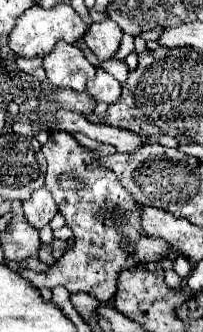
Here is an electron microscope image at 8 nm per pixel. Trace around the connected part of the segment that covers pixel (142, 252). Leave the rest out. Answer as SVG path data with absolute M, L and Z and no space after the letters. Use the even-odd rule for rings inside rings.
M51 133L49 141L41 147L43 149L43 155L47 159L47 175L45 175L45 185L51 189L53 193L53 187L55 189L55 201L57 201L57 207L59 207L59 213L65 217L67 221L67 227L73 231L75 235L75 245L49 269L49 273L35 273L27 268L19 270L19 274L25 279L33 283L35 289L53 289L57 285L63 285L69 293L89 293L93 295L97 301L101 303L107 303L113 299L115 295L115 283L117 283L117 275L123 271L123 269L129 269L129 267L137 267L137 265L143 265L147 261L159 261L165 257L165 253L171 249L167 245L167 241L161 241L161 239L153 239L153 237L147 237L141 233L141 229L137 227L139 225L139 209L137 209L137 203L135 199L117 183L117 177L113 177L113 173L109 173L107 169L103 169L101 165L97 165L97 161L93 161L93 157L87 153L85 147L81 147L71 133ZM61 175L69 175L73 177L75 181L81 181L83 187L81 189L61 189L61 185L57 185L57 179Z

